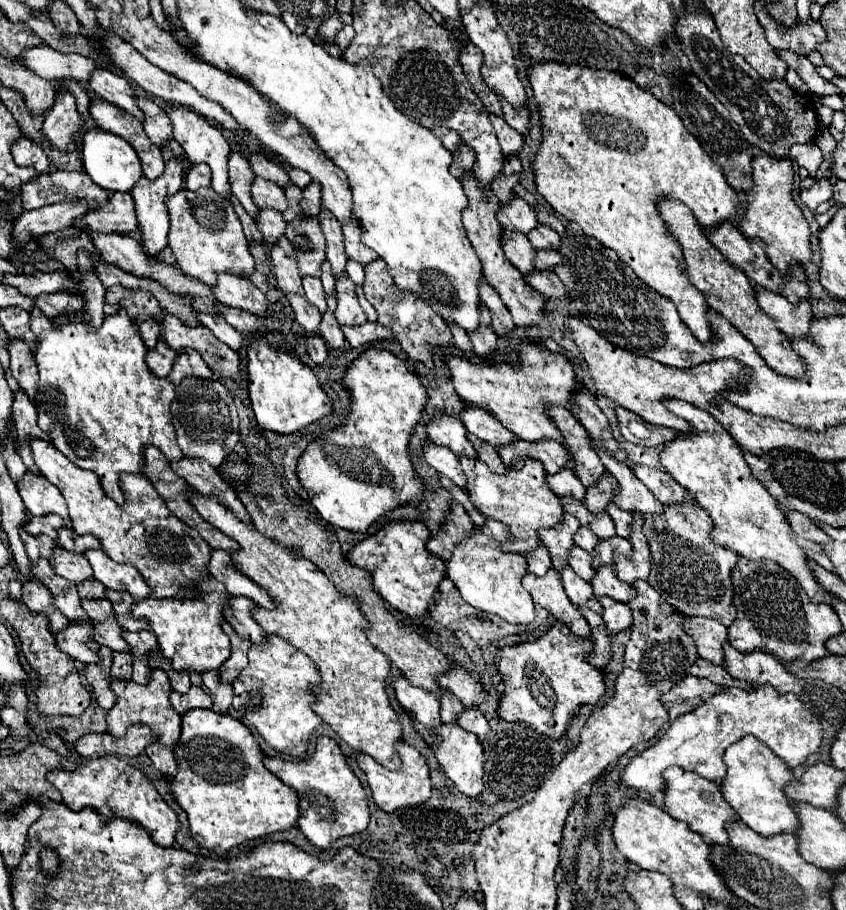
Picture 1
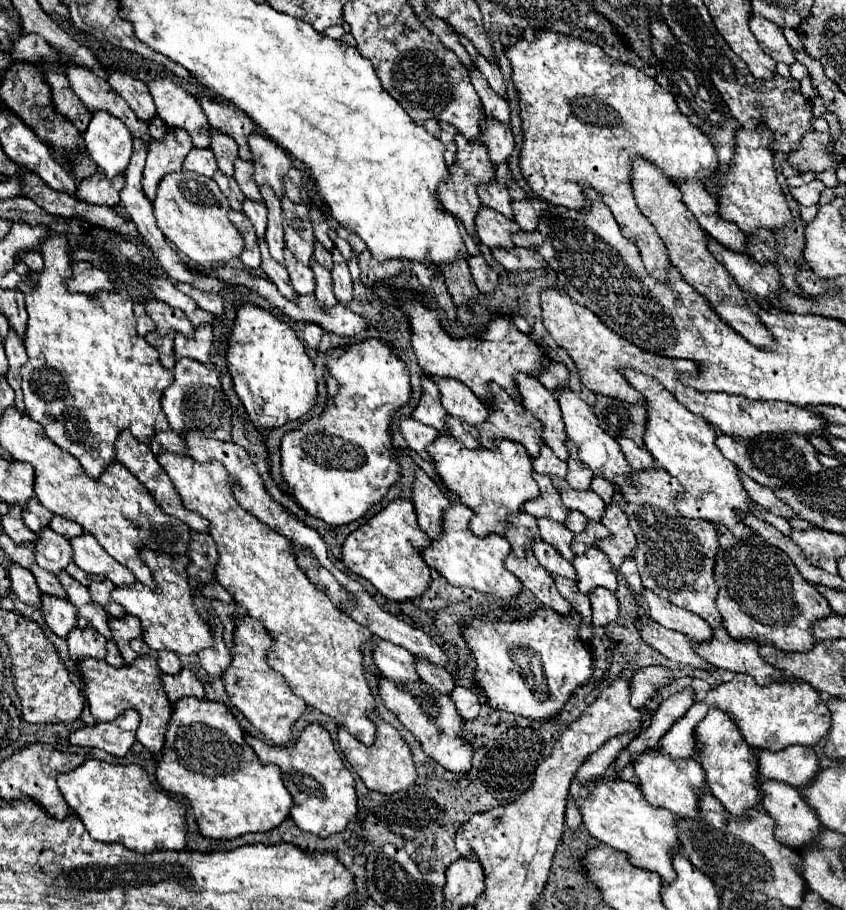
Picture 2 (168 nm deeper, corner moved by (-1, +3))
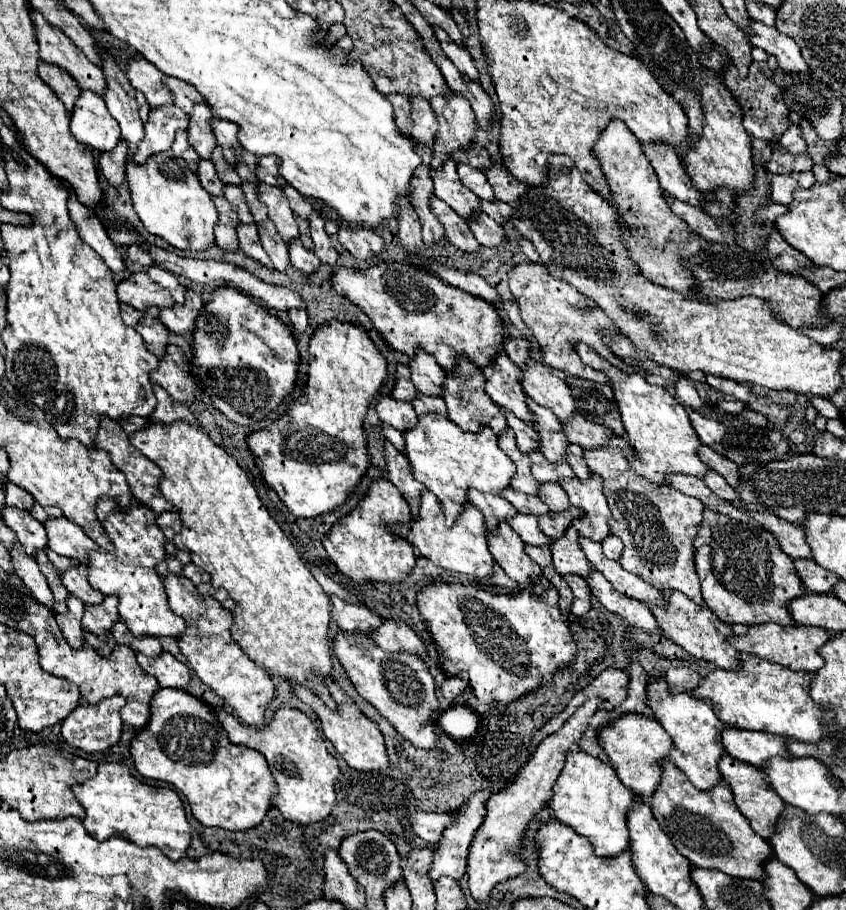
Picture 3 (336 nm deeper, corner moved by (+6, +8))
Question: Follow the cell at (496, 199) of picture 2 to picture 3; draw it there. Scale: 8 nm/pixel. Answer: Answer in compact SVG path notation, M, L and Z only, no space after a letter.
M458 164L458 176L460 176L462 184L466 188L470 188L474 194L478 194L482 200L490 200L490 202L496 200L494 192L490 190L490 186L488 186L486 176L484 176L482 170L476 170L476 168L468 166L468 164Z

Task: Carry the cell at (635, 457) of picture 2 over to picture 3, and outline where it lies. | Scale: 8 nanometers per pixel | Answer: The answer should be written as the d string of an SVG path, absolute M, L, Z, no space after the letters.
M578 414L578 418L572 418L570 422L564 424L564 432L566 432L566 436L568 436L570 442L580 444L586 450L602 448L614 436L614 432L610 432L604 426L598 426L594 422L588 422L580 414Z

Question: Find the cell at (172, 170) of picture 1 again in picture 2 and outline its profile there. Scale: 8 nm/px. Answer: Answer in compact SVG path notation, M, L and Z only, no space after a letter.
M169 127L161 141L151 141L147 153L147 165L143 171L143 191L149 199L153 199L157 191L157 183L169 171L179 171L193 143L185 129Z

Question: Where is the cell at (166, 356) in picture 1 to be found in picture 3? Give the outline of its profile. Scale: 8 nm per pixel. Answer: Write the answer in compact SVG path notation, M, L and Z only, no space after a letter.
M158 308L146 310L146 314L142 316L140 324L136 326L136 332L144 338L144 342L148 344L148 350L152 354L156 354L158 358L162 358L162 354L166 354L168 330L158 320Z

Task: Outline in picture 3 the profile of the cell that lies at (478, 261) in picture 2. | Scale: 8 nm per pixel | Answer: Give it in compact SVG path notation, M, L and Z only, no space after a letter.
M434 196L434 198L432 198L432 210L434 210L434 214L440 218L440 222L444 224L450 244L454 244L456 248L466 250L466 252L476 252L476 250L480 250L480 244L476 242L474 234L470 232L468 224L464 222L464 218L460 218L446 202L442 202L440 198Z

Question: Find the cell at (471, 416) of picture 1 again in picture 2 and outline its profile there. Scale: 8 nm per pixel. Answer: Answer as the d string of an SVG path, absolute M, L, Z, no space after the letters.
M437 377L431 379L435 381L441 395L441 405L449 415L457 415L459 419L465 419L465 423L469 425L485 421L485 415L489 411L485 411L485 403L481 403L473 395L473 391L469 391L469 387L465 387L455 379L437 379Z

